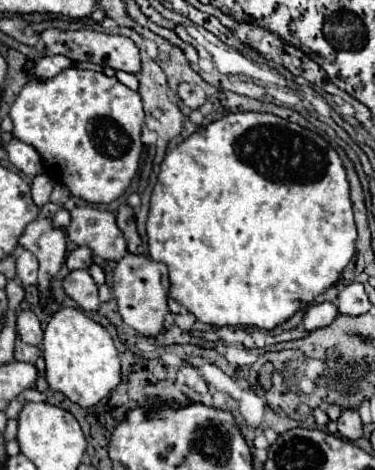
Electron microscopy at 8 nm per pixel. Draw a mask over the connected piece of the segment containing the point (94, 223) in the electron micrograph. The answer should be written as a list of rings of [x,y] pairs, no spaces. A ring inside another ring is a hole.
[[[91,205],[75,207],[71,211],[71,223],[65,231],[73,243],[89,247],[93,255],[101,259],[119,261],[127,253],[123,233],[115,225],[115,215],[111,211]]]

